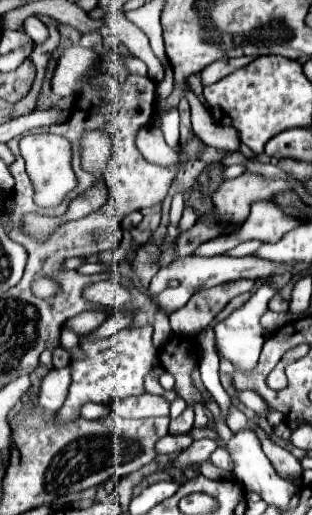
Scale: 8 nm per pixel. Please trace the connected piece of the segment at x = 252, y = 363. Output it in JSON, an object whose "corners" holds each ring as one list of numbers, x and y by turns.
{"corners":[[273,283,263,285,243,307,239,307,227,319,223,319,215,325,215,349,217,349,219,357,231,361,235,365,235,369,241,369,243,373,251,373,257,367,259,353,265,343,265,329,259,325,259,317,261,317,261,313,267,311,267,303,271,301,271,297,277,291,279,289]]}

